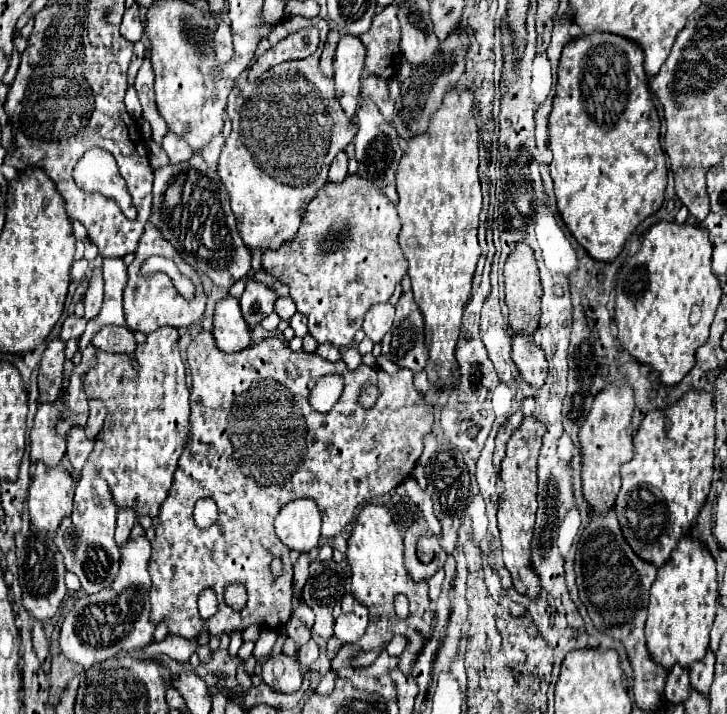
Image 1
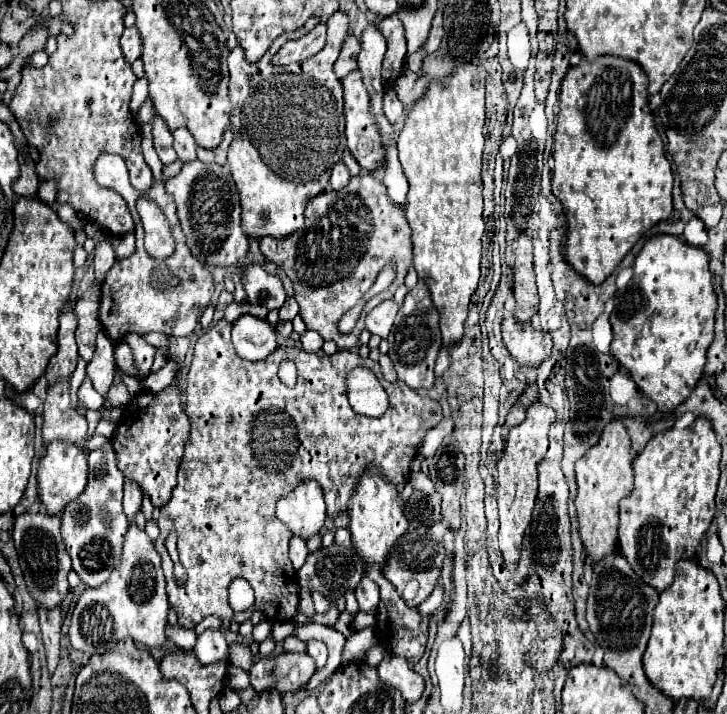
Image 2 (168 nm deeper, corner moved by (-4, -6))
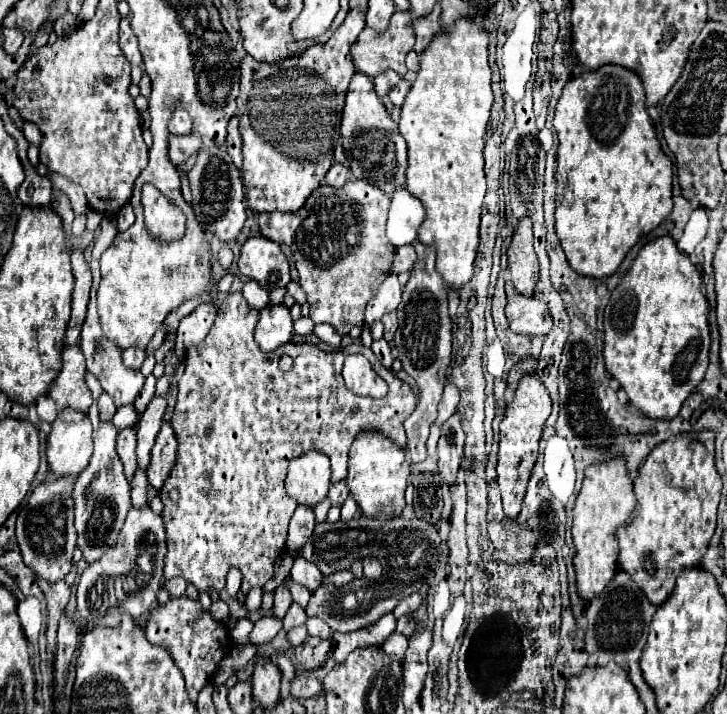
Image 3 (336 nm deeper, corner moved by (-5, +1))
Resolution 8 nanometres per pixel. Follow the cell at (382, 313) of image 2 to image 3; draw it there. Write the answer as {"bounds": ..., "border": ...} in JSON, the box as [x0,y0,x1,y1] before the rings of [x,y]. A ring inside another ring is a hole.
{"bounds":[364,275,402,325],"border":[[[390,275],[366,307],[366,313],[364,313],[366,325],[372,325],[374,321],[380,321],[382,315],[394,311],[400,303],[400,297],[402,297],[402,287],[398,283],[398,277]]]}

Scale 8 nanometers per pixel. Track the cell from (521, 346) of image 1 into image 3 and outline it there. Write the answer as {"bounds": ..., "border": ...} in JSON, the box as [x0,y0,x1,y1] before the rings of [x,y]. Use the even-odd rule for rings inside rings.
{"bounds":[506,283,552,337],"border":[[[506,283],[506,297],[508,297],[508,305],[506,305],[506,317],[510,323],[510,329],[514,333],[520,335],[542,335],[546,337],[552,329],[552,317],[548,313],[548,307],[530,297],[522,297],[512,283]]]}

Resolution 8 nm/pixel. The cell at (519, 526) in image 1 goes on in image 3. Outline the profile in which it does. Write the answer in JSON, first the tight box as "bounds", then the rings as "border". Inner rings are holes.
{"bounds":[498,375,552,521],"border":[[[526,375],[516,393],[512,405],[506,409],[506,415],[500,423],[500,453],[498,453],[498,487],[502,491],[504,513],[510,521],[520,515],[526,485],[530,479],[530,471],[538,457],[538,441],[542,435],[542,427],[552,411],[552,399],[536,375]]]}

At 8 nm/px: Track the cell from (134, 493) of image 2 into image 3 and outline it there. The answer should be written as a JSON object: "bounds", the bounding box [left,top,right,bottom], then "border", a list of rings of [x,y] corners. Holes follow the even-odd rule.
{"bounds":[116,427,138,481],"border":[[[136,427],[122,429],[118,433],[118,445],[116,445],[116,451],[118,451],[118,457],[124,463],[124,473],[126,473],[128,481],[134,479],[136,469],[138,469],[138,461],[136,461],[136,431],[138,431]]]}

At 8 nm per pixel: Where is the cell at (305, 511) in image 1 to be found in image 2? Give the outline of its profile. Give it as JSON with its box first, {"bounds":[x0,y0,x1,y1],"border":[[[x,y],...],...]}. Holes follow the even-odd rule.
{"bounds":[277,480,327,540],"border":[[[305,480],[295,486],[277,502],[277,516],[293,534],[305,540],[315,532],[321,532],[327,516],[327,504],[323,500],[321,486],[315,480]]]}

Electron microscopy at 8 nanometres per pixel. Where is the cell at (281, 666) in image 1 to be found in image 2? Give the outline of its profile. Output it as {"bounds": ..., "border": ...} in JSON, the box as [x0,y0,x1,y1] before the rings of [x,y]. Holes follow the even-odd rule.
{"bounds":[247,652,317,694],"border":[[[303,652],[261,658],[247,670],[247,674],[251,678],[251,686],[257,692],[277,690],[285,694],[301,690],[315,670],[317,670],[315,660]]]}

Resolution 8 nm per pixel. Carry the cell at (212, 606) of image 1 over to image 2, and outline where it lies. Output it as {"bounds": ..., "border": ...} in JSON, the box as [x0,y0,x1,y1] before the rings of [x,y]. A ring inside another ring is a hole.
{"bounds":[194,616,222,635],"border":[[[208,616],[204,620],[202,620],[199,624],[194,628],[195,633],[197,635],[202,634],[207,629],[219,629],[222,625],[222,621],[216,616]]]}

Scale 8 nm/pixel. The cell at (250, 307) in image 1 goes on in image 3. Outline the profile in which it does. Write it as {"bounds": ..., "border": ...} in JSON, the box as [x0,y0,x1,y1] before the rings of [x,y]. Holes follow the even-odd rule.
{"bounds":[238,237,290,291],"border":[[[250,237],[240,249],[238,257],[238,269],[244,277],[250,277],[258,281],[266,291],[272,291],[276,287],[286,287],[290,283],[290,271],[288,271],[288,259],[280,251],[280,245],[266,239],[266,237]]]}

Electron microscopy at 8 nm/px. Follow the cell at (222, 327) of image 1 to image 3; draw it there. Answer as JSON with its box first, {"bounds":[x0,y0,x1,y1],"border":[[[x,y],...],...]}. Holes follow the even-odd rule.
{"bounds":[254,305,292,353],"border":[[[268,305],[260,309],[260,319],[254,329],[254,339],[266,353],[276,351],[292,339],[292,317],[286,305]]]}

